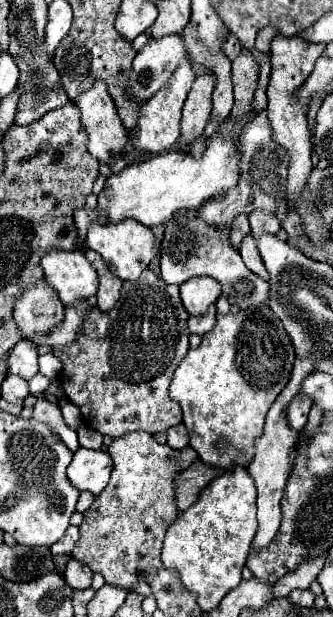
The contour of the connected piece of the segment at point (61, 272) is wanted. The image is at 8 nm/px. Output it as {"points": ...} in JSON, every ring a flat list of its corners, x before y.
{"points":[[52,250,40,260,40,266,44,270,44,280,58,292,64,306,86,300,98,290,98,274,84,258,82,250]]}

